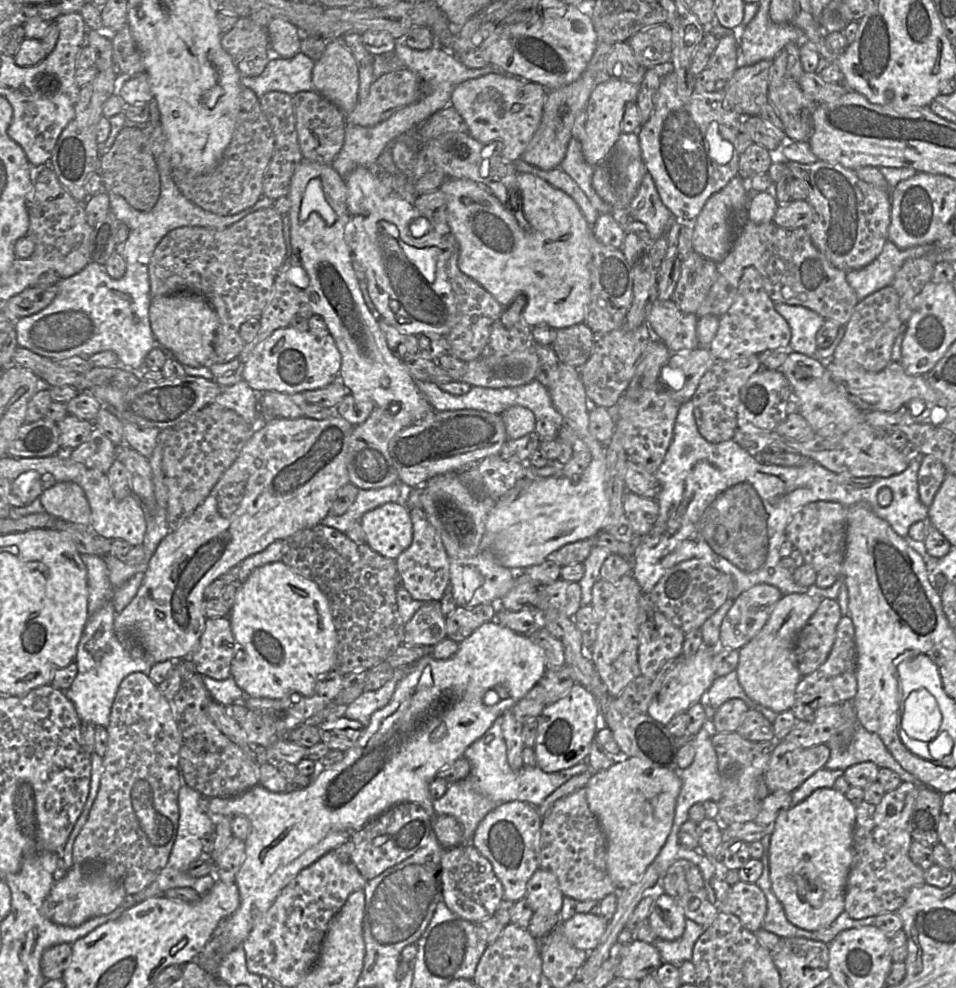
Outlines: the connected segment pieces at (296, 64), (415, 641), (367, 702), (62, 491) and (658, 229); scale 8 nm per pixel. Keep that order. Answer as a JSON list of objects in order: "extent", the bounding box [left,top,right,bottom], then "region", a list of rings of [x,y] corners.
[{"extent":[241,52,315,98],"region":[[[299,52],[290,59],[273,59],[256,77],[241,75],[241,84],[254,91],[258,98],[271,91],[291,96],[302,91],[314,91],[312,71],[315,61]]]},{"extent":[405,600,447,646],"region":[[[431,600],[425,603],[412,619],[405,623],[405,646],[434,646],[447,638],[446,617],[441,611],[440,601]]]},{"extent":[344,666,405,728],"region":[[[402,666],[395,668],[394,676],[389,682],[378,690],[363,691],[355,701],[347,706],[344,717],[357,720],[366,728],[372,714],[390,702],[398,684],[405,675],[403,675]]]},{"extent":[40,481,91,528],"region":[[[71,481],[54,484],[40,496],[46,513],[91,528],[91,508],[84,490]]]},{"extent":[628,172,676,242],"region":[[[649,172],[645,174],[637,194],[630,202],[628,211],[631,221],[642,222],[646,225],[654,242],[667,234],[676,220],[663,204]]]}]

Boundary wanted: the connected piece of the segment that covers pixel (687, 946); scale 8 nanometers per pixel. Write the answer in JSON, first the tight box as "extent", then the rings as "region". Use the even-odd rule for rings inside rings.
{"extent":[650,918,704,965],"region":[[[686,918],[684,932],[678,939],[657,939],[650,944],[659,951],[662,963],[681,965],[692,959],[694,945],[704,931],[699,924]]]}

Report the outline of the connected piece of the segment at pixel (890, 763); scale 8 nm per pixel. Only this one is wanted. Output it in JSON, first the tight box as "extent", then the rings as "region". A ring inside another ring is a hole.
{"extent":[825,725,921,786],"region":[[[860,725],[848,744],[845,743],[843,736],[834,735],[826,745],[830,749],[830,758],[825,765],[828,769],[845,770],[855,764],[870,761],[879,769],[888,768],[896,772],[903,782],[921,786],[919,781],[893,758],[881,738]]]}

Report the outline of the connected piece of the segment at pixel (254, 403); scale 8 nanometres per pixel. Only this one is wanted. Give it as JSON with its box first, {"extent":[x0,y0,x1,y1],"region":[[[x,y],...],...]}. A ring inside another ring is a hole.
{"extent":[215,381,259,425],"region":[[[246,381],[222,388],[215,397],[215,404],[235,411],[248,424],[255,425],[259,417],[258,393]]]}

